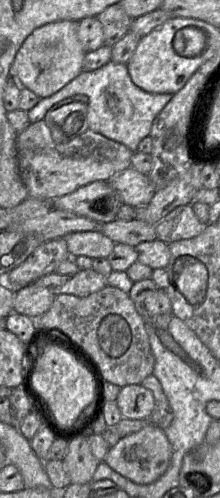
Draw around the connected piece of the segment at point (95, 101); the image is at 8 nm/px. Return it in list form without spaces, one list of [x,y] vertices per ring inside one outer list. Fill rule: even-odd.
[[[110,61],[99,69],[89,72],[82,71],[77,77],[53,95],[40,98],[40,101],[32,109],[27,111],[30,123],[43,120],[47,111],[54,104],[78,94],[83,94],[88,97],[87,120],[89,129],[125,145],[133,152],[137,151],[139,142],[150,134],[153,120],[173,96],[172,94],[155,94],[142,90],[132,81],[128,73],[127,64]],[[122,92],[130,99],[134,107],[134,113],[129,120],[124,120],[117,116],[107,104],[108,98],[115,95],[118,98],[116,105],[120,106],[122,104]]]

